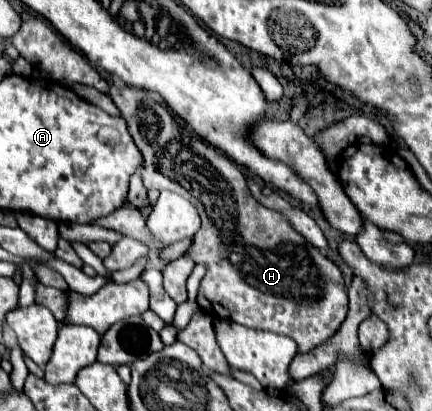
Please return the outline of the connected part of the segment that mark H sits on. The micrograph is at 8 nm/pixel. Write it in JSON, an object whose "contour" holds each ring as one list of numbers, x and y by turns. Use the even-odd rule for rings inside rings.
{"contour":[[110,87,110,97,120,109,128,123,130,135,144,155,142,179,146,189,168,189,186,197,200,213,202,227,194,237,194,245,188,255,196,263,206,263,208,271,200,281,198,305,212,317,240,323,252,329,266,329,280,335,288,335,298,343,298,351,306,353,336,333,348,313,348,291,340,267,326,259,316,247,308,245,306,239,290,225,290,221,272,209,262,207,248,191,244,175,238,165,232,163,224,153,206,143,196,133,182,131,174,123,172,113,166,105,152,99,144,89,134,87]]}

